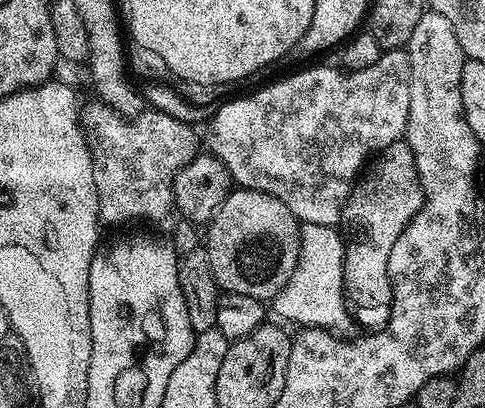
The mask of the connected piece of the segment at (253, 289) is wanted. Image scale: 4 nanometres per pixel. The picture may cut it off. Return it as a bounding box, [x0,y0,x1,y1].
[206,187,301,301]

